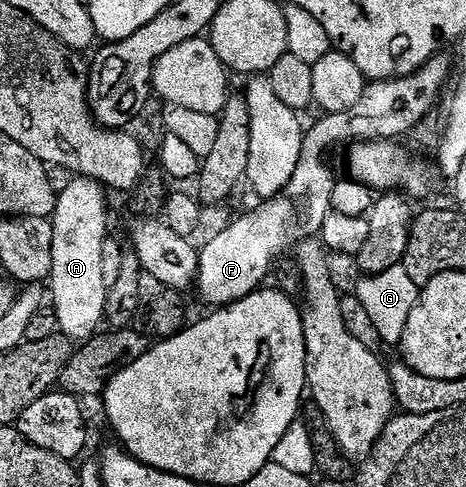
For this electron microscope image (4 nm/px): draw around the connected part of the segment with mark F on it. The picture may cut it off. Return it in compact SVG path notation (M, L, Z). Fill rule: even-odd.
M445 53L436 54L432 60L428 60L414 74L403 78L390 78L386 82L371 81L364 88L364 96L356 100L356 104L348 112L336 112L335 114L323 113L322 119L314 127L307 129L302 135L302 147L300 148L300 164L296 164L296 172L292 172L292 180L284 187L281 194L274 198L267 198L255 210L242 214L233 219L229 227L222 231L212 244L204 247L198 255L198 273L196 275L196 291L210 308L221 308L232 302L239 302L241 298L248 297L263 285L266 277L271 277L272 271L280 258L287 252L293 251L299 242L313 239L321 235L324 220L332 213L332 188L336 181L334 170L330 167L330 150L337 146L349 147L355 142L377 142L383 140L401 139L401 134L409 135L419 123L425 121L446 81L450 78L450 62Z

